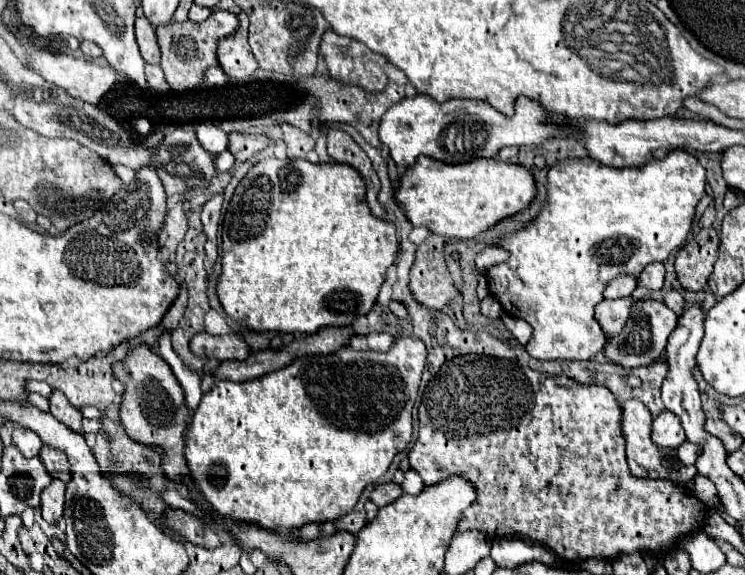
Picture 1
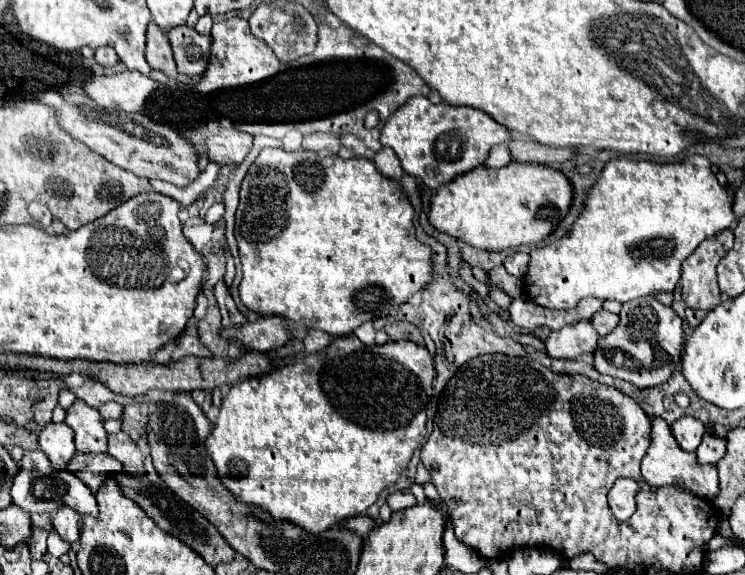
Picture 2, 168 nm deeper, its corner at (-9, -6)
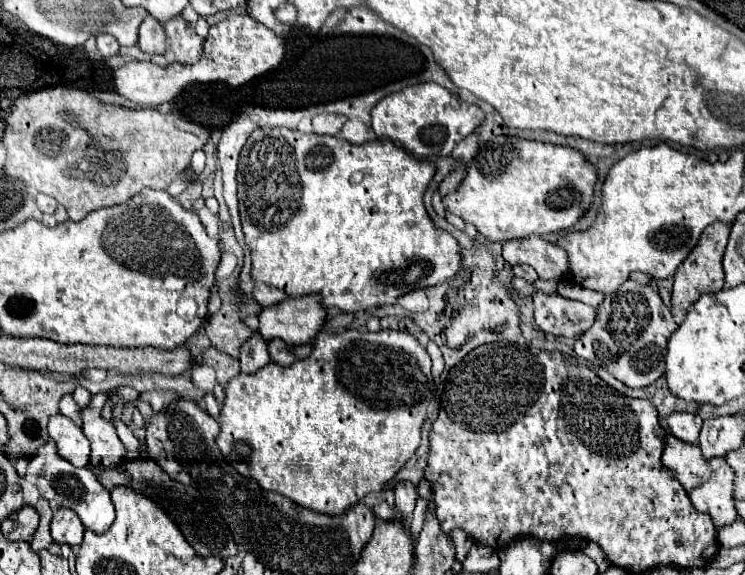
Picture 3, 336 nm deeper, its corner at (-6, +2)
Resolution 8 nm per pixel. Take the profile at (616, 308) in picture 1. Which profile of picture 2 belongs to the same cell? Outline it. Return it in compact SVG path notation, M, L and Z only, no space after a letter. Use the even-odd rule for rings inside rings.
M600 310L600 312L596 312L596 314L590 318L590 322L592 322L592 326L596 328L596 332L598 332L600 336L606 336L608 332L612 332L612 330L616 328L616 324L618 324L618 314L610 314L610 312L606 312L606 310Z

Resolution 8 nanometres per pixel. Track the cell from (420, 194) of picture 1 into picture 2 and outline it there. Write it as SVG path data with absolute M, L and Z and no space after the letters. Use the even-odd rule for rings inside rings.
M510 162L498 170L478 166L456 180L442 184L432 196L430 224L482 250L510 250L550 236L572 204L572 184L560 172L542 164Z

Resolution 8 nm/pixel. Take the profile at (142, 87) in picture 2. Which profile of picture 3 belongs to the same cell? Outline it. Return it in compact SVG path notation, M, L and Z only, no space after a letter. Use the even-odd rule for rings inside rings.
M231 14L219 24L209 28L209 40L205 40L203 56L197 64L169 64L167 68L159 68L153 62L127 62L113 70L113 92L127 98L139 106L159 106L163 102L171 102L183 90L191 88L193 84L209 84L209 82L223 82L229 86L241 86L261 76L269 70L275 70L283 60L285 40L277 36L273 30L257 24L249 14Z

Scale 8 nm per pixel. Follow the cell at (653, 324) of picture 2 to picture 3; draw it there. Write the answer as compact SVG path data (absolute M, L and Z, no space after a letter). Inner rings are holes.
M627 280L625 284L621 284L621 288L617 288L617 292L605 296L605 302L597 308L595 324L577 338L575 354L591 362L593 366L609 370L609 374L613 374L629 388L645 388L665 374L665 344L677 328L679 326L675 324L671 310L663 304L659 292L653 286L641 286L637 282Z

